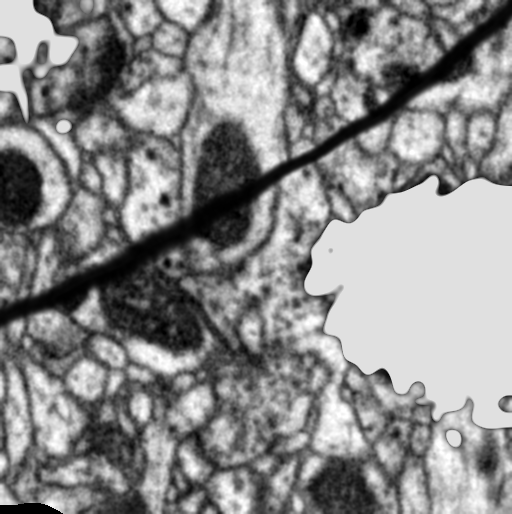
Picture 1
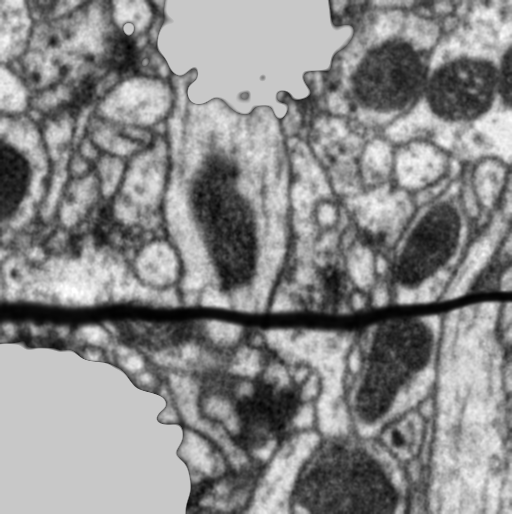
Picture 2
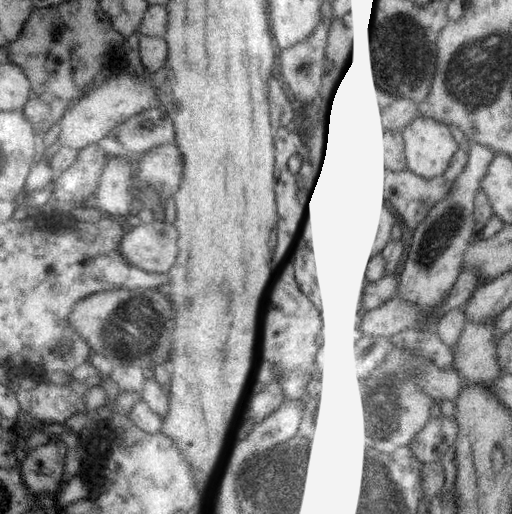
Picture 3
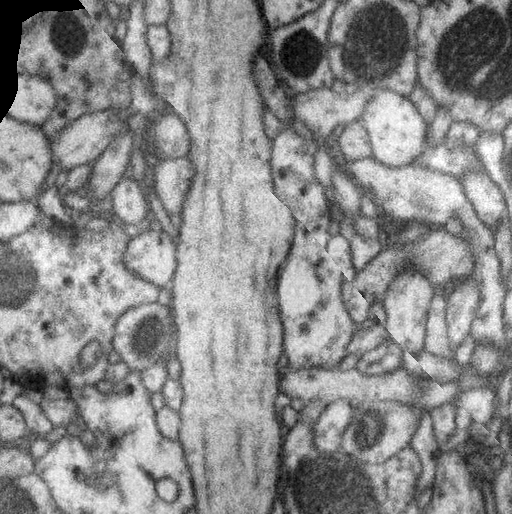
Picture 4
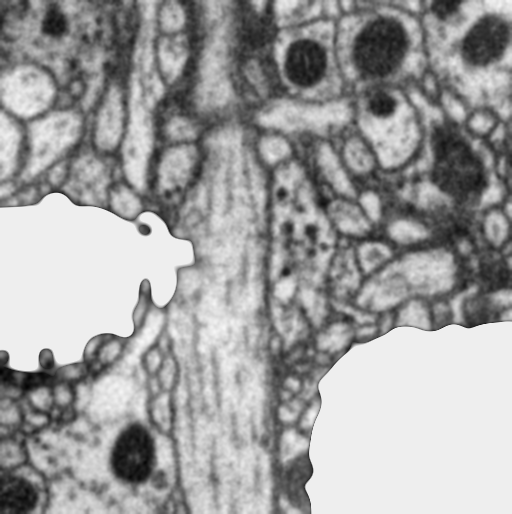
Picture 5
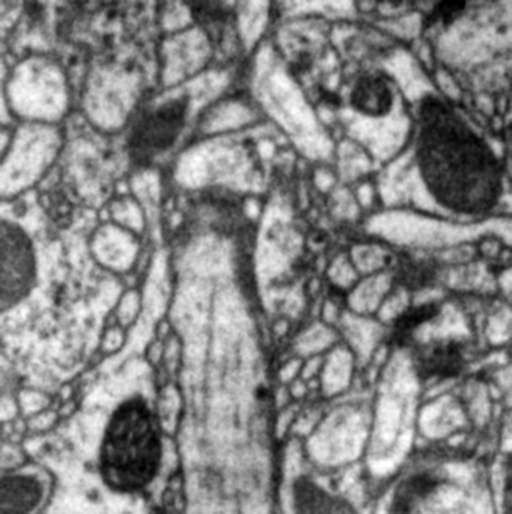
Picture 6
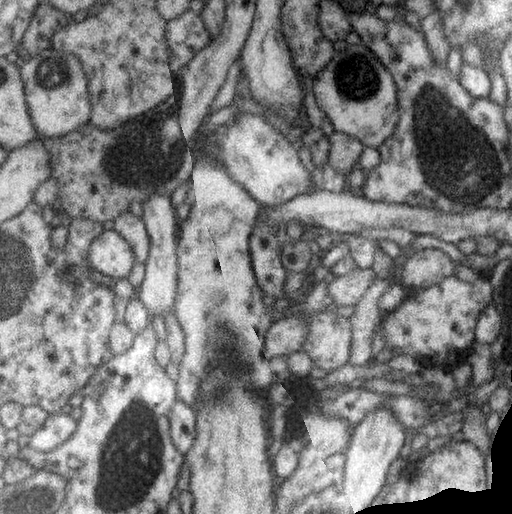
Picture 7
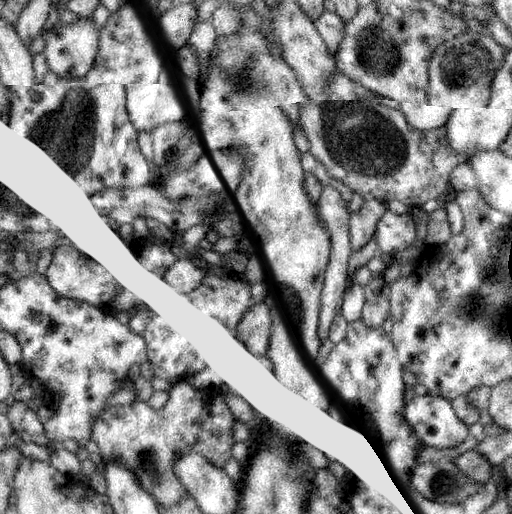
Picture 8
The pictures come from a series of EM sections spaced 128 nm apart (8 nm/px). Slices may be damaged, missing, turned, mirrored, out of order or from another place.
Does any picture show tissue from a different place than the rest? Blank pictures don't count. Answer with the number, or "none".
none

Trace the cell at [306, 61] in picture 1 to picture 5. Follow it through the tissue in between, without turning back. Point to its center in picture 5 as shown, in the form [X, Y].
[297, 0]

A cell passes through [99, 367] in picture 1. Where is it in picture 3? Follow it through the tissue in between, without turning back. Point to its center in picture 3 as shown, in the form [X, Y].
[50, 403]

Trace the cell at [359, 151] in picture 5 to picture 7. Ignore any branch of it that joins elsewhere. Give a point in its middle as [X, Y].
[344, 154]

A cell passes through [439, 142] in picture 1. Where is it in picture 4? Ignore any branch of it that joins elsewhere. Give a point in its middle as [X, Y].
[398, 134]

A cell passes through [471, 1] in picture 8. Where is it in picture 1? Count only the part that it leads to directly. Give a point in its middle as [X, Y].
[138, 12]

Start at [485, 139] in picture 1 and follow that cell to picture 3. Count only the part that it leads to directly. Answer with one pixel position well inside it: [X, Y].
[503, 185]

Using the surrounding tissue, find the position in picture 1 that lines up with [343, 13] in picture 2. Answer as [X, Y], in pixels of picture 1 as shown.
[350, 18]

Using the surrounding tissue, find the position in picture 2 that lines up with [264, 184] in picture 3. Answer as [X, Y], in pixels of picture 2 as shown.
[274, 196]

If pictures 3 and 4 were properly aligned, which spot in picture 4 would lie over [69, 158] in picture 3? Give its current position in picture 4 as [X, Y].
[88, 168]

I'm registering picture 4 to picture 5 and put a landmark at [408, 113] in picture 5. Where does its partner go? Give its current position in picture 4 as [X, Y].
[399, 103]

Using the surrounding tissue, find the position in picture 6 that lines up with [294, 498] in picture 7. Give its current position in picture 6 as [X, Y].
[289, 488]

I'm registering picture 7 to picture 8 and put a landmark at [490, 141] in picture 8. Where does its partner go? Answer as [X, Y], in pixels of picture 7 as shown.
[6, 152]

